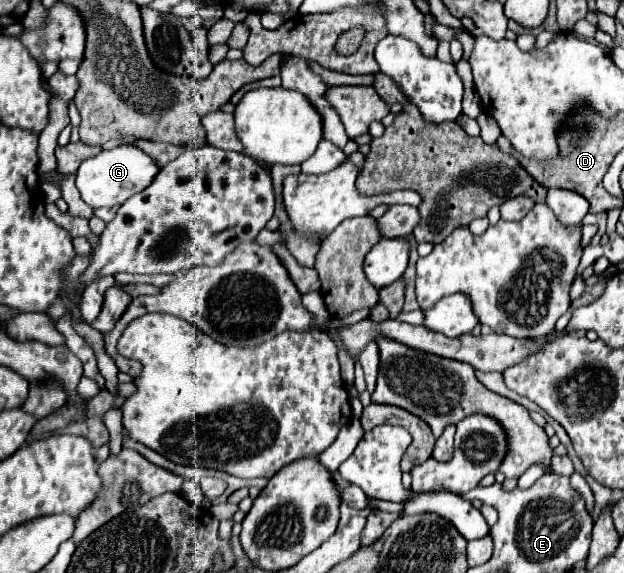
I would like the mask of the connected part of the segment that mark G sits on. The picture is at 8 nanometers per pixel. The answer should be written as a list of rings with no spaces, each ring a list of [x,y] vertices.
[[[119,146],[113,150],[103,150],[101,154],[85,160],[77,172],[77,188],[81,192],[81,198],[91,208],[111,208],[121,206],[133,194],[145,190],[153,182],[157,172],[157,162],[151,156],[143,154],[143,150],[139,150],[137,146]]]

